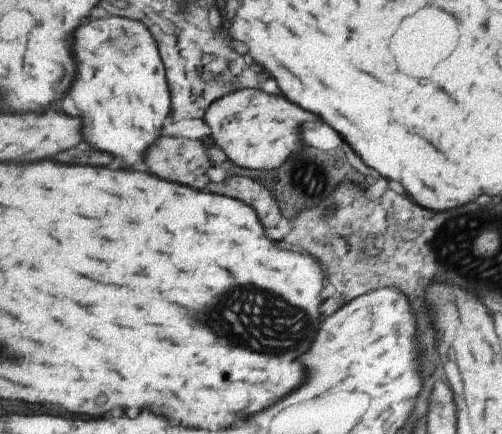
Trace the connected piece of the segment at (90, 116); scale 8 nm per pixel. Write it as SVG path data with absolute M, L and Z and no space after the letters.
M96 18L74 32L72 54L78 70L60 102L62 110L70 116L82 116L86 124L84 140L96 150L124 158L128 168L142 162L142 152L160 138L171 108L165 64L156 39L139 20Z

